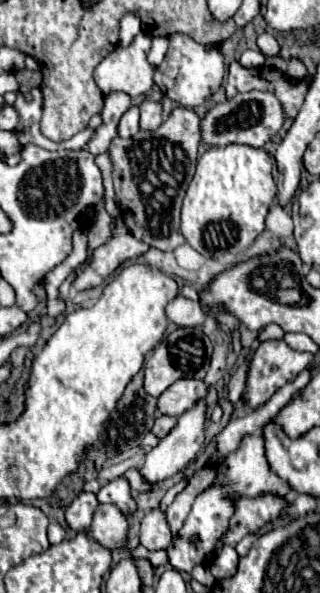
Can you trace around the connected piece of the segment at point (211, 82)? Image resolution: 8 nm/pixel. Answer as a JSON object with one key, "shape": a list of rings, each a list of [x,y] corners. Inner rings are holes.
{"shape":[[[172,34],[170,36],[170,48],[166,52],[164,62],[156,68],[154,82],[174,102],[178,102],[184,108],[196,108],[206,102],[222,84],[224,78],[224,54],[220,50],[220,44],[206,46],[196,42],[194,38],[188,38],[188,34]]]}

